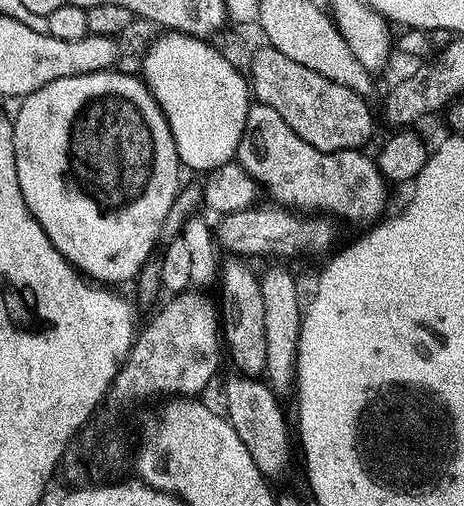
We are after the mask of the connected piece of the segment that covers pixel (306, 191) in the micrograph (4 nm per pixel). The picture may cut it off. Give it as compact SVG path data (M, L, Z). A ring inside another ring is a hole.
M249 104L246 127L242 139L235 146L234 157L257 186L272 196L271 200L275 204L291 207L297 211L315 211L320 215L331 215L340 221L342 219L372 223L381 216L379 213L383 211L384 204L388 201L389 182L382 176L380 168L376 166L371 156L367 157L360 149L339 149L333 153L322 151L306 143L306 139L302 139L302 135L298 135L294 127L290 127L290 123L286 123L286 119L282 119L282 115L278 115L278 111L274 111L274 107L269 105Z

